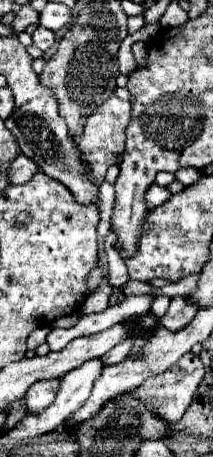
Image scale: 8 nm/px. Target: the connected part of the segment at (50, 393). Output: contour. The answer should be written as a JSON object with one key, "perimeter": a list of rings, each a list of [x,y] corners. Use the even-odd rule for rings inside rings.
{"perimeter":[[[57,378],[49,380],[49,382],[37,382],[37,384],[33,384],[33,386],[27,390],[25,398],[23,398],[27,412],[29,412],[29,414],[39,414],[39,412],[43,412],[43,410],[53,402],[55,394],[57,394]]]}

